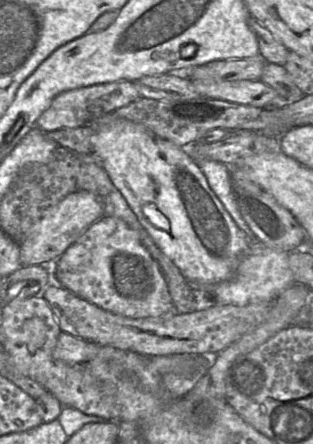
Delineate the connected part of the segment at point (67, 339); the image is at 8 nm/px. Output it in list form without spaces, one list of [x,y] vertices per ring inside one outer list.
[[[61,332],[53,356],[67,364],[87,363],[97,355],[101,345]]]

